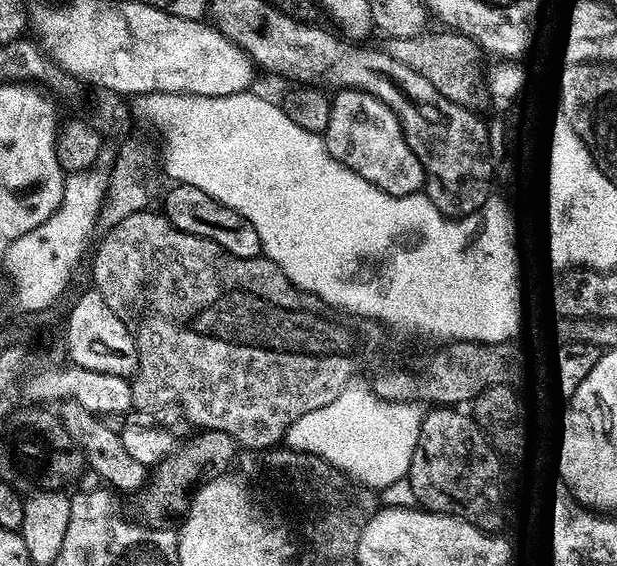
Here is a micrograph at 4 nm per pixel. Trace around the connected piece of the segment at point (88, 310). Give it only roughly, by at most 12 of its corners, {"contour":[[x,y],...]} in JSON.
{"contour":[[95,288],[74,300],[63,337],[68,361],[132,375],[132,332]]}

